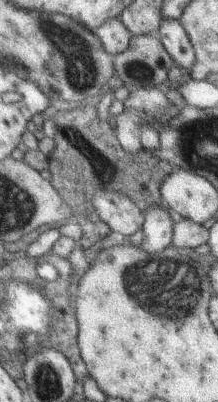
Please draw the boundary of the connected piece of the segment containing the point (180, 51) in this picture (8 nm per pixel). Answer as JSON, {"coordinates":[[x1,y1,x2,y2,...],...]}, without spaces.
{"coordinates":[[162,19,156,34,179,67,188,70,193,67,195,63,193,46,180,20]]}

